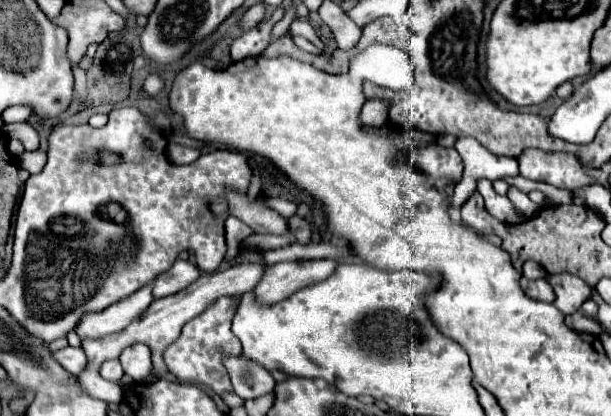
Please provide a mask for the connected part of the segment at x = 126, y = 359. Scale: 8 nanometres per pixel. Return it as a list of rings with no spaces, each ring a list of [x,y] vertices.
[[[131,345],[127,347],[119,357],[123,369],[127,375],[133,377],[133,381],[141,381],[151,371],[151,351],[147,345]]]

